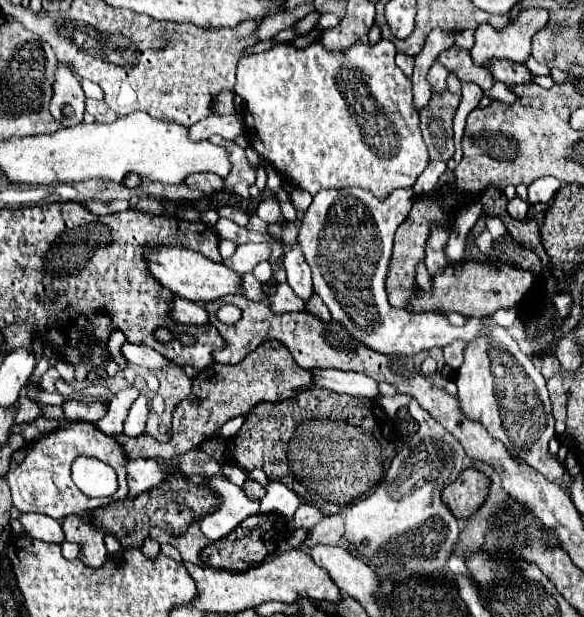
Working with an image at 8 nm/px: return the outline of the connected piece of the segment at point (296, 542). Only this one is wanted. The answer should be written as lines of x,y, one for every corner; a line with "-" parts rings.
295,529
292,534
286,538
286,542
293,548
299,548
302,546
309,534
309,530

